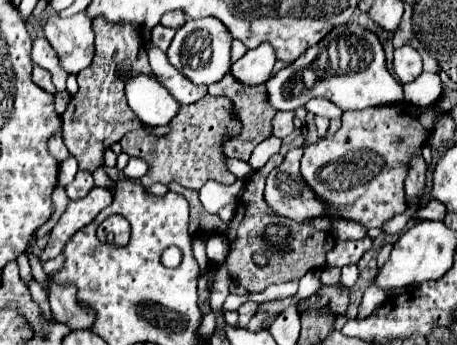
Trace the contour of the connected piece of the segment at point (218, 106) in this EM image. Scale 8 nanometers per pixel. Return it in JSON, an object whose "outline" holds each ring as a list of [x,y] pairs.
{"outline":[[[203,96],[199,102],[181,106],[177,116],[169,124],[167,136],[151,136],[143,128],[127,132],[121,138],[121,148],[125,154],[143,158],[149,164],[147,174],[139,180],[143,186],[151,186],[155,182],[169,184],[177,182],[185,188],[199,190],[205,180],[217,180],[221,184],[233,184],[237,178],[225,166],[223,142],[229,136],[235,136],[241,130],[241,122],[231,114],[231,102],[223,96]]]}

